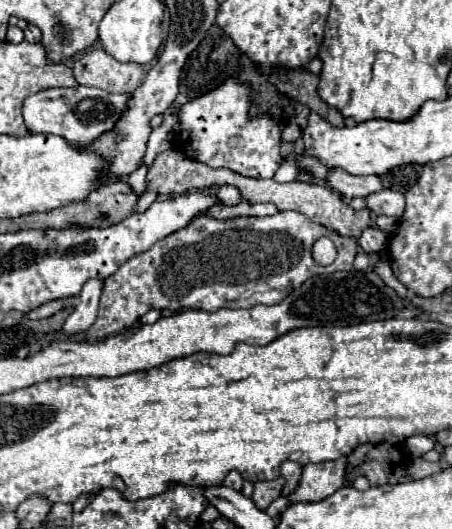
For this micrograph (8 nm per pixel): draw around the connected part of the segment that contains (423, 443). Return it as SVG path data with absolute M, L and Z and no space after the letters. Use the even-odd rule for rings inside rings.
M410 436L406 442L404 442L406 450L410 456L422 456L426 454L428 450L434 448L434 440L428 438L428 436Z

